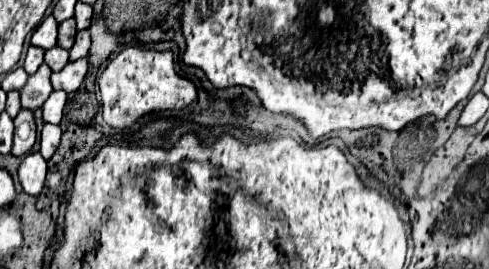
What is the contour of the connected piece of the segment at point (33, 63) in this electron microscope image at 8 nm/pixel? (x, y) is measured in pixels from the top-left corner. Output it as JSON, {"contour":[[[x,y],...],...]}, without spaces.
{"contour":[[[29,46],[29,52],[27,52],[27,58],[25,58],[23,68],[29,74],[37,72],[37,68],[43,64],[43,54],[45,54],[45,50],[39,50],[39,46]]]}

